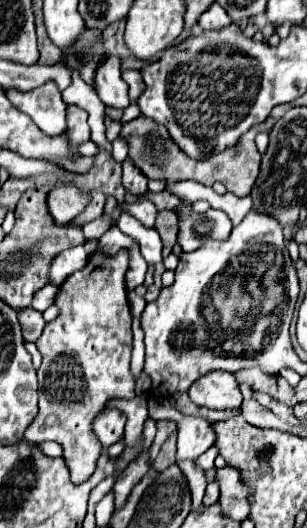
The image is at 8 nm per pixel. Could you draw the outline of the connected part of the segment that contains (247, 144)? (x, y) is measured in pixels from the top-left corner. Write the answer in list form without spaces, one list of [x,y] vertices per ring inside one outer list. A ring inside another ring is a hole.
[[[273,112],[269,116],[267,122],[253,126],[247,134],[243,134],[243,138],[237,142],[237,146],[223,150],[223,154],[213,154],[207,160],[193,160],[187,158],[181,150],[177,150],[175,142],[171,140],[169,132],[165,126],[157,124],[155,120],[147,118],[147,116],[139,116],[127,124],[123,124],[121,136],[125,136],[129,140],[129,158],[143,170],[143,174],[147,174],[147,178],[159,178],[159,180],[197,180],[205,186],[211,186],[213,182],[223,182],[225,188],[229,192],[233,192],[235,196],[247,196],[257,180],[259,174],[259,164],[261,164],[261,152],[255,146],[255,136],[263,130],[269,132],[273,122],[277,120],[277,112]]]

